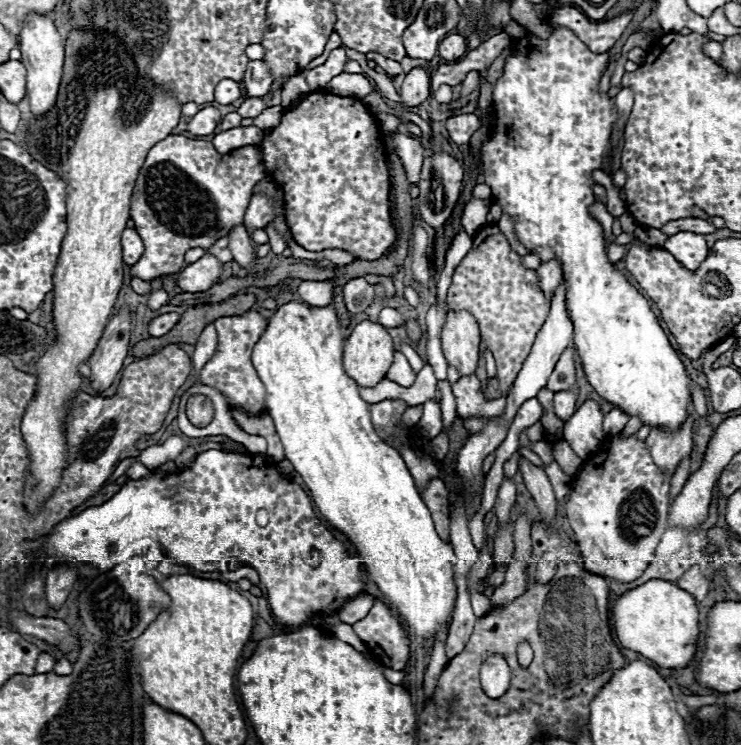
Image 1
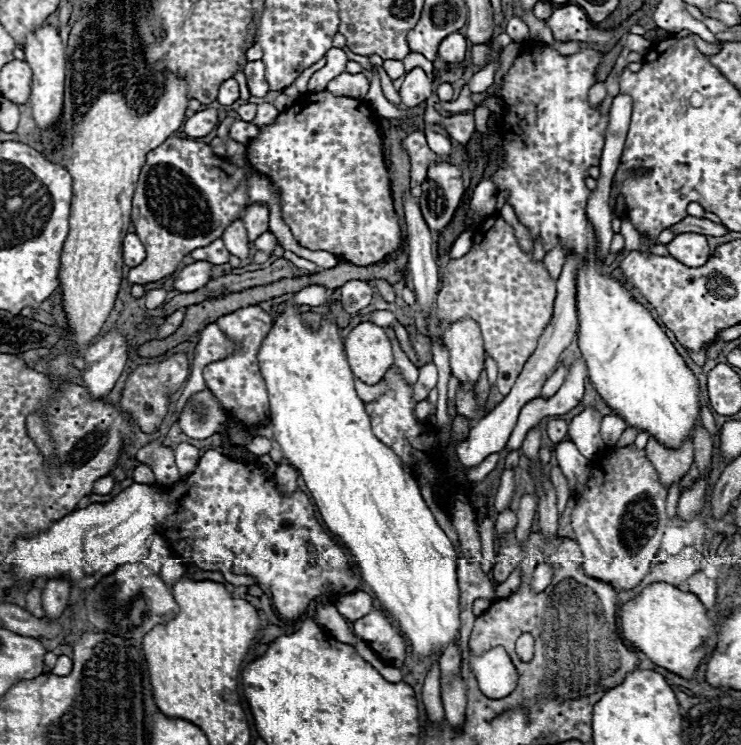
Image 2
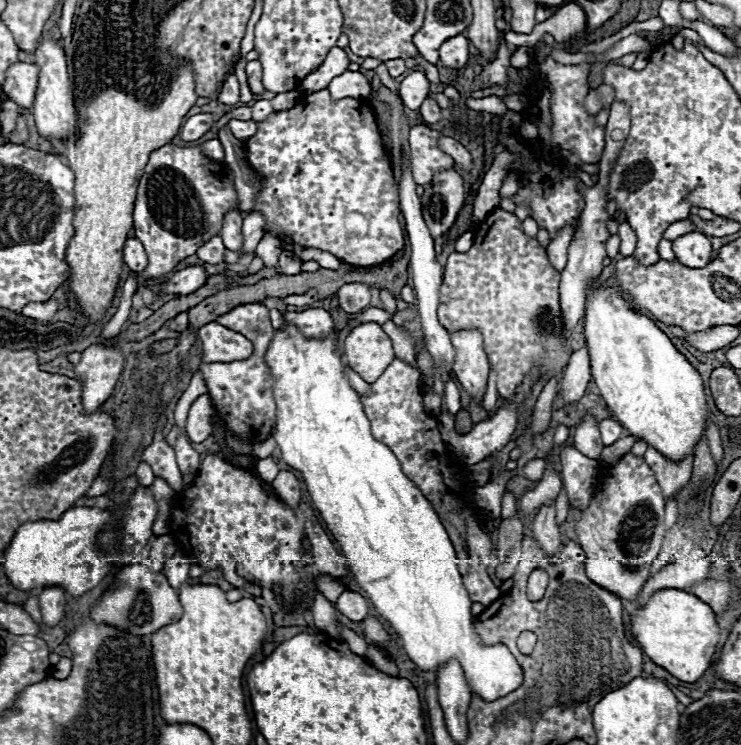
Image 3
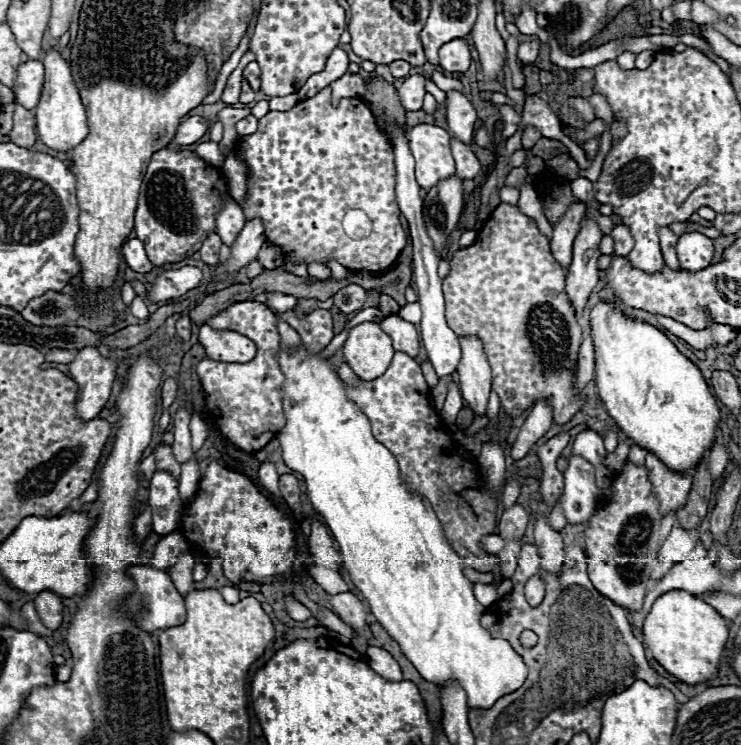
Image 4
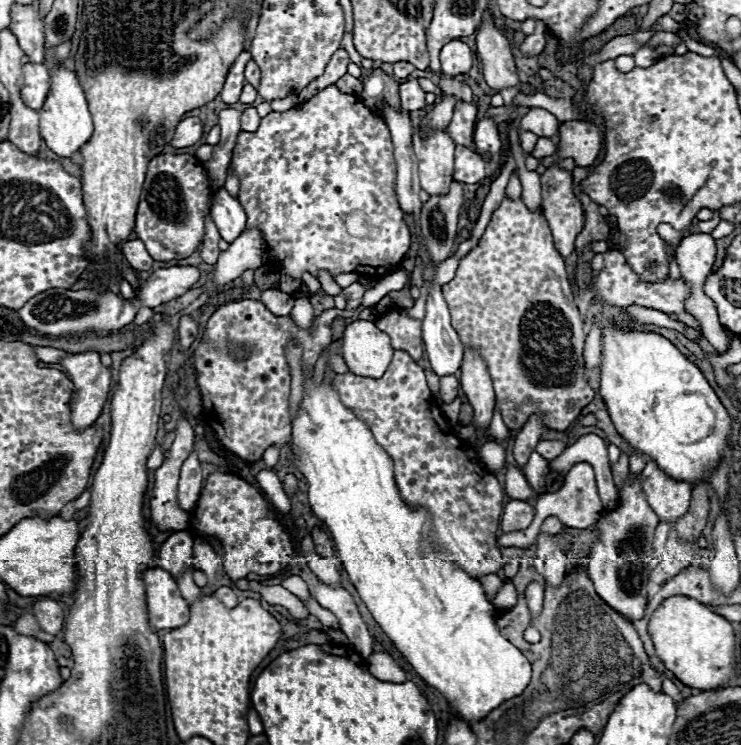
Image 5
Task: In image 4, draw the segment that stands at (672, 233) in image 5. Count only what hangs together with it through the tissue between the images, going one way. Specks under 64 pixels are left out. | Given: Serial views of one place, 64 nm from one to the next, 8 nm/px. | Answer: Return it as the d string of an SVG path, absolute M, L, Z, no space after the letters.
M664 226L660 230L660 248L662 248L662 256L664 256L664 262L668 268L678 268L678 258L676 258L676 242L678 242L678 236L672 234L668 230L668 226Z

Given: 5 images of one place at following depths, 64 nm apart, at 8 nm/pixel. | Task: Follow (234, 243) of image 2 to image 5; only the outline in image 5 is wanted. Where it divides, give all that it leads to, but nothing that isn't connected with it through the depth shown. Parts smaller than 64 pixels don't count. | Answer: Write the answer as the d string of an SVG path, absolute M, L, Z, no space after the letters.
M220 188L214 194L212 220L214 220L220 236L226 242L236 240L242 234L242 230L246 228L246 214L244 214L240 202L234 196L230 196L224 188Z

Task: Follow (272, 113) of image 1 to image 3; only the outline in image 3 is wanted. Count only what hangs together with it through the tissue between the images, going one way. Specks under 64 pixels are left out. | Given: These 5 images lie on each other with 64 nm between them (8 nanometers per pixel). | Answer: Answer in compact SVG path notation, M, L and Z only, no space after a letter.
M258 100L254 106L252 106L252 120L254 122L260 122L260 120L266 120L270 114L274 112L270 100Z

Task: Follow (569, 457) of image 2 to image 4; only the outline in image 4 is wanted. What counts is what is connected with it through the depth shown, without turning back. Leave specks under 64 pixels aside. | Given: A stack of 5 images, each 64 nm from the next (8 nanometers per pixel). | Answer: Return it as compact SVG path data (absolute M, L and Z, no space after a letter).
M572 456L564 470L564 482L566 486L558 502L564 508L568 524L584 524L598 504L594 466L582 456Z

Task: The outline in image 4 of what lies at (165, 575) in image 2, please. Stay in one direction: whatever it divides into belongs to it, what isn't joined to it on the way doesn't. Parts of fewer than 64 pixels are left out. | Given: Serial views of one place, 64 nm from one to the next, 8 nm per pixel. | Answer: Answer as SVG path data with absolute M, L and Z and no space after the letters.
M190 554L180 556L172 566L166 568L166 572L170 574L176 590L180 594L186 594L190 590L194 590L194 580L192 580L192 568L194 568L194 558Z

